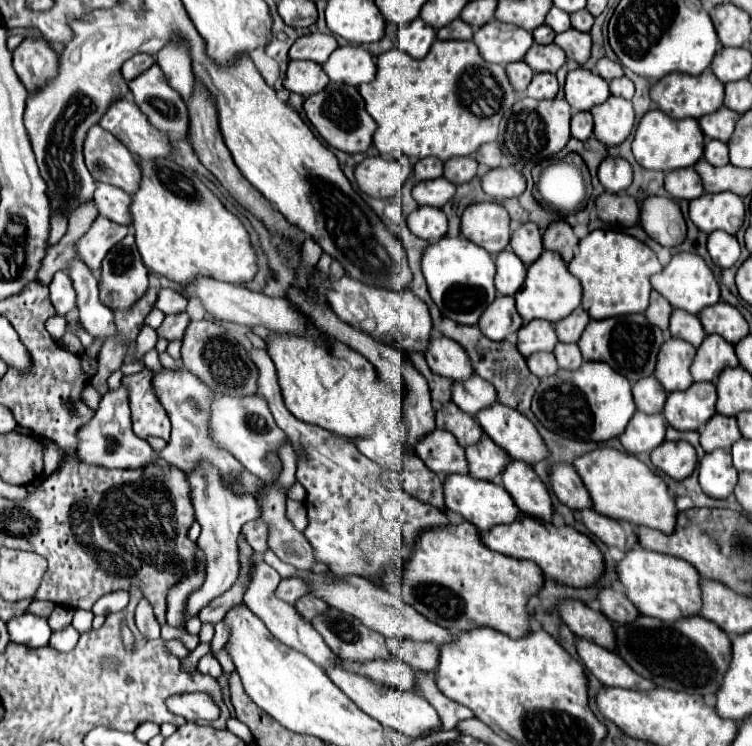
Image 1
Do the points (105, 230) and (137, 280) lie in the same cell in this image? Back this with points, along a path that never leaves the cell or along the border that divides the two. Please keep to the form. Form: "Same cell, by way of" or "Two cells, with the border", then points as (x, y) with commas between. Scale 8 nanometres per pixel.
Two cells, with the border (102, 269), (102, 262), (103, 259), (107, 256), (107, 253), (117, 243), (119, 243), (119, 241), (122, 241), (124, 238), (128, 236), (131, 227)

